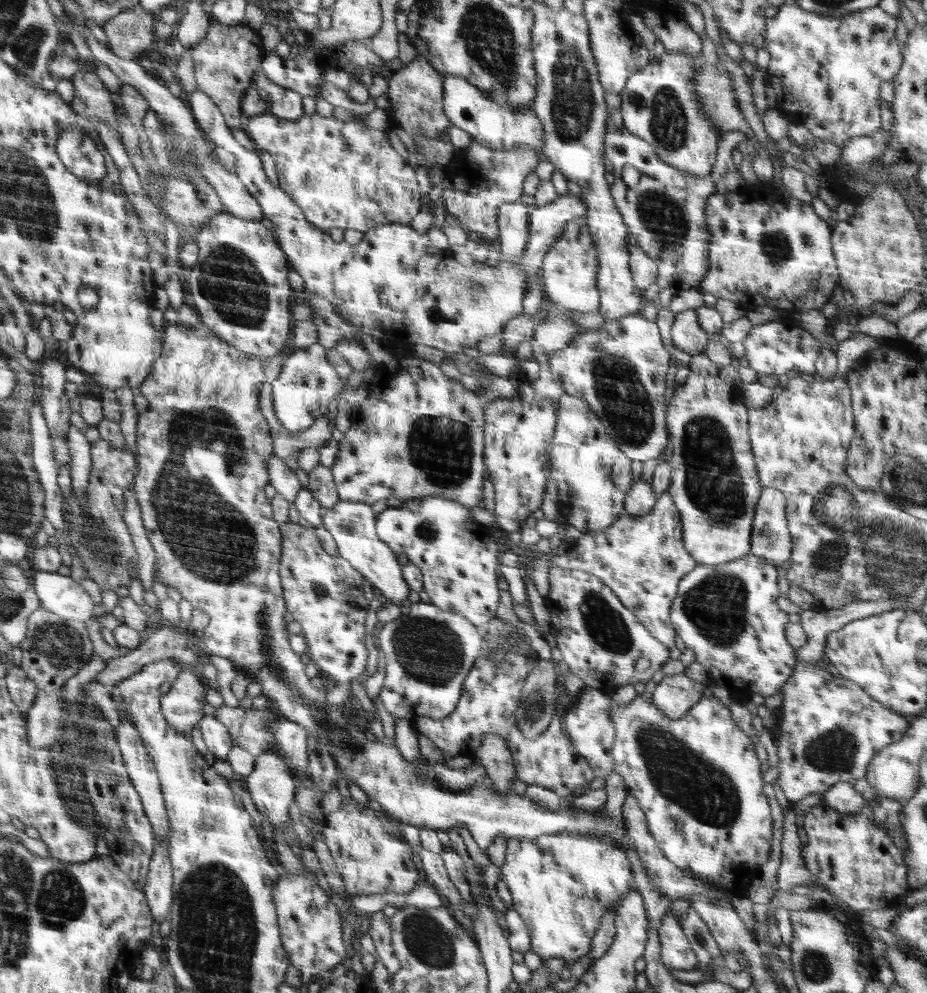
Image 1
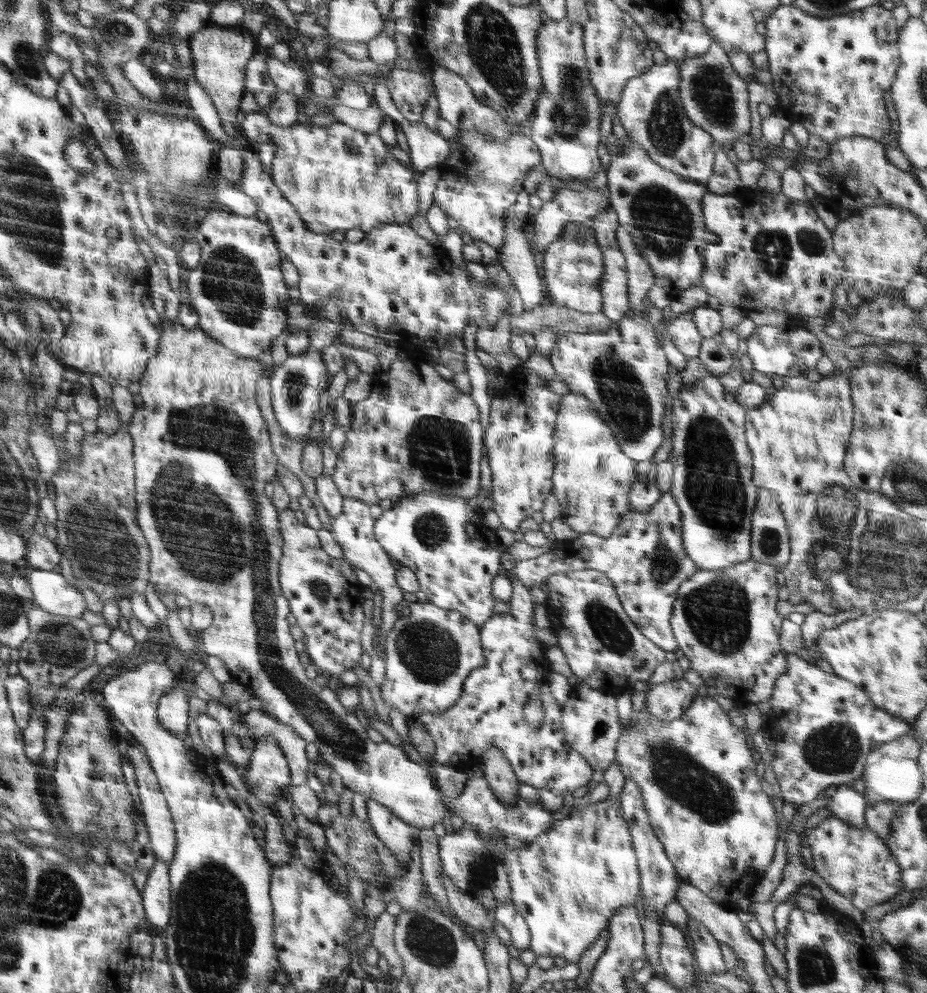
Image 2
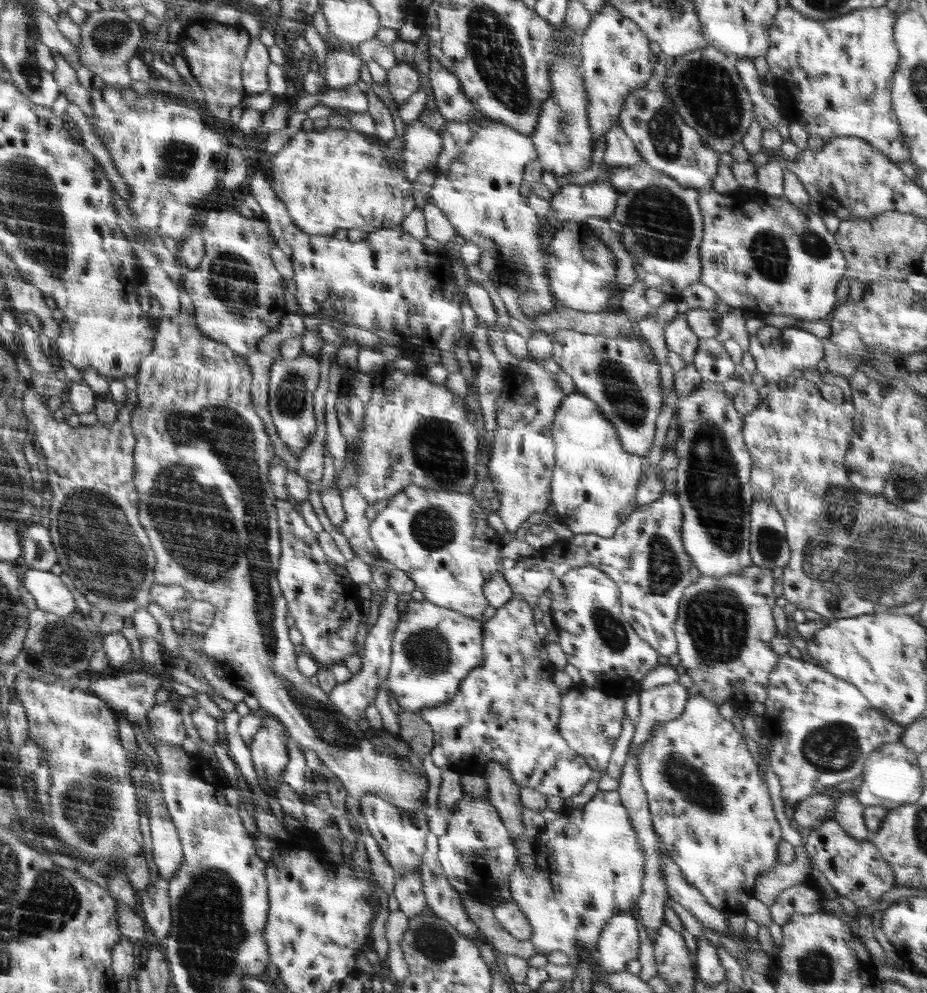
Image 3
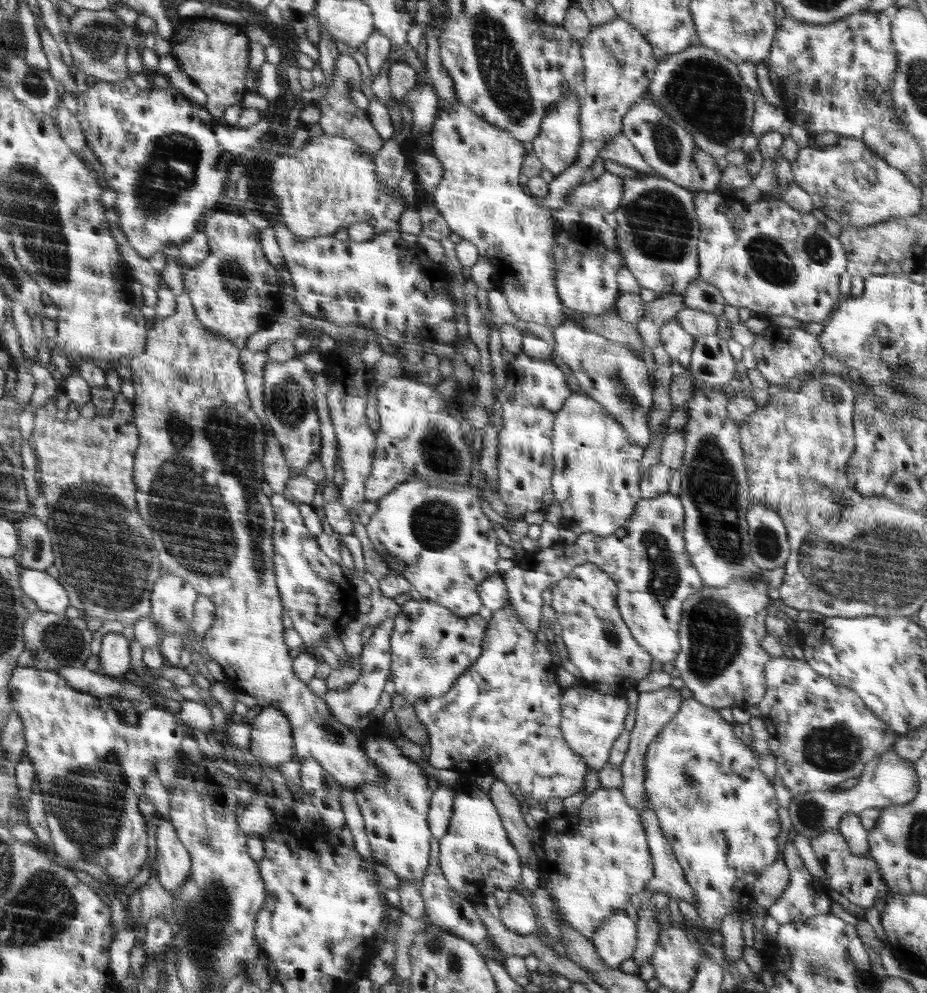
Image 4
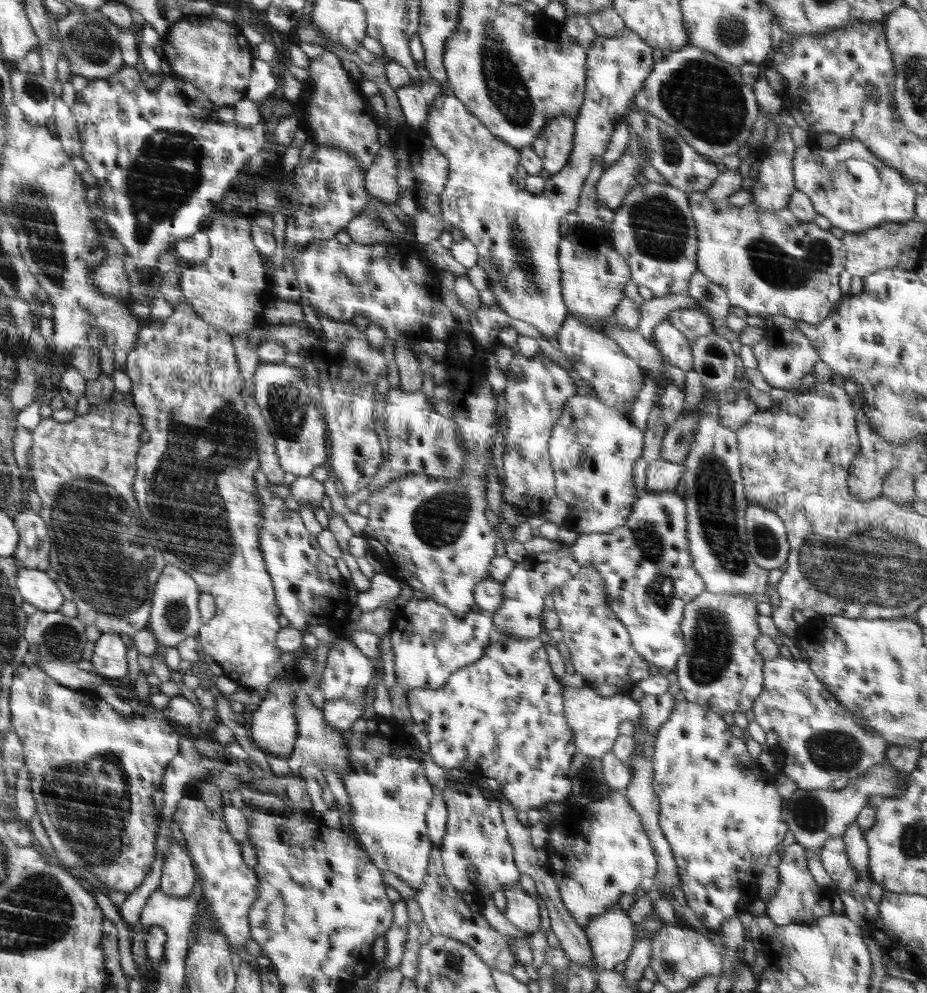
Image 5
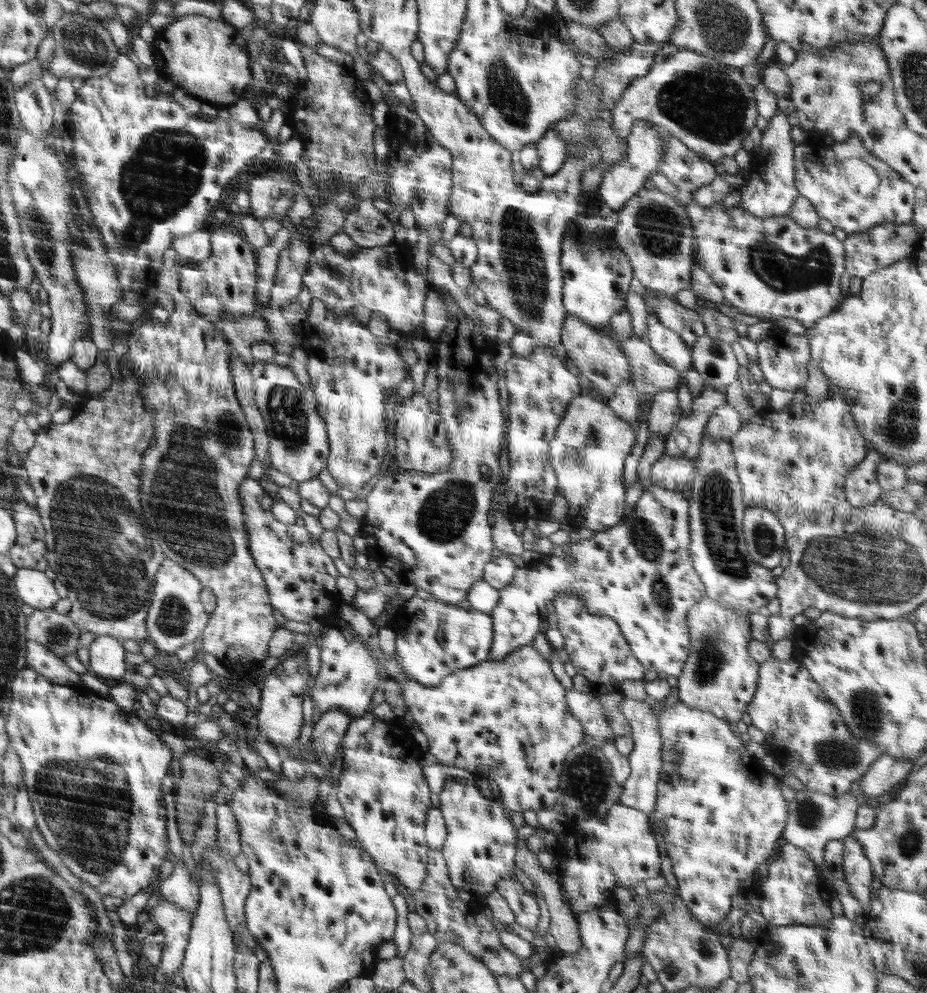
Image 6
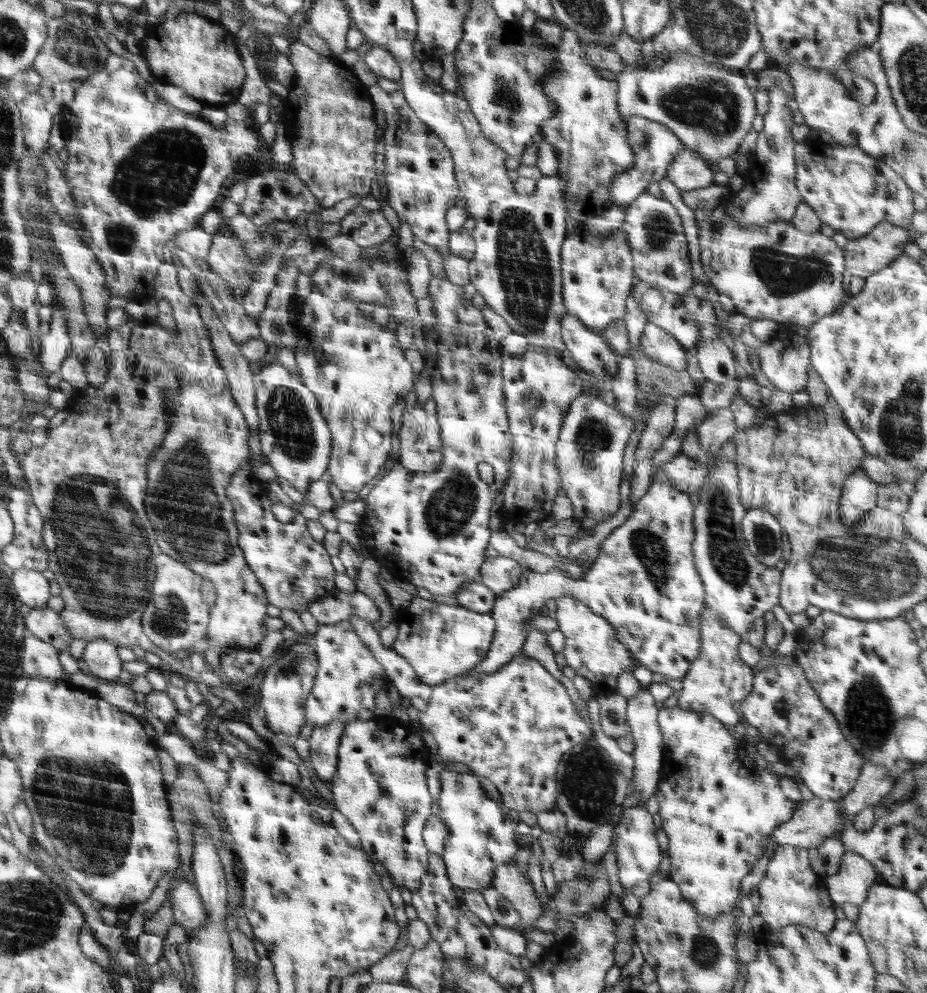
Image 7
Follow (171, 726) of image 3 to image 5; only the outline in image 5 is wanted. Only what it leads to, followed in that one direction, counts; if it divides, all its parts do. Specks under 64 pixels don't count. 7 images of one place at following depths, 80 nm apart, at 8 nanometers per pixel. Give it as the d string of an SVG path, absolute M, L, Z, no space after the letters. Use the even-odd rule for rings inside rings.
M36 664L19 666L10 690L10 723L22 742L35 814L38 814L57 856L67 867L91 870L110 890L129 895L142 884L156 858L156 822L161 822L162 816L156 816L152 794L162 784L164 771L172 758L179 754L181 738L173 729L172 722L159 710L124 720L98 693L66 687ZM126 784L132 804L128 814Z

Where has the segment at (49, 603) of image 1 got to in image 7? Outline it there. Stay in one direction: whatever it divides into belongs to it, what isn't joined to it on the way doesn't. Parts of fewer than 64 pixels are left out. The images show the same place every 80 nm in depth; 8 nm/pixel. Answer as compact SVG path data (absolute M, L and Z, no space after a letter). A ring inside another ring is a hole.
M20 568L13 570L11 578L16 596L22 604L27 604L32 609L47 606L52 595L49 580L41 572Z

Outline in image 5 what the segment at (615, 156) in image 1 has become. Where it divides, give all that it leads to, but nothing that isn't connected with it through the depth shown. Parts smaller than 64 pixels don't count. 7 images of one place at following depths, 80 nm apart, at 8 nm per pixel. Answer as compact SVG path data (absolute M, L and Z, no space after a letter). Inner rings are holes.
M649 181L644 186L633 186L622 207L613 212L613 248L626 259L631 280L650 289L656 297L688 291L690 280L698 271L697 231L687 196L670 184Z

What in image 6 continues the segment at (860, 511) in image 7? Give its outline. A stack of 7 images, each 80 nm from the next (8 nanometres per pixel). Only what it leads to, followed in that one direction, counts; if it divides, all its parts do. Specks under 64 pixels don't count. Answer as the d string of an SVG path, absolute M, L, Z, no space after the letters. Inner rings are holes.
M871 442L866 443L866 448L865 459L847 474L845 480L845 499L852 506L874 505L883 494L876 478L876 469L879 462L888 458L880 454Z

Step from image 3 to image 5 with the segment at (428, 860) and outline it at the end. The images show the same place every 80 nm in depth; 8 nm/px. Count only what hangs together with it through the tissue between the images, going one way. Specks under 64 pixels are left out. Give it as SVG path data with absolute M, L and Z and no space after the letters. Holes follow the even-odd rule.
M434 846L429 854L430 864L422 888L416 890L415 899L423 914L431 934L442 934L471 946L471 949L492 969L510 973L515 963L515 953L507 945L505 936L500 935L482 914L475 914L466 905L462 894L457 891L444 872L439 846Z

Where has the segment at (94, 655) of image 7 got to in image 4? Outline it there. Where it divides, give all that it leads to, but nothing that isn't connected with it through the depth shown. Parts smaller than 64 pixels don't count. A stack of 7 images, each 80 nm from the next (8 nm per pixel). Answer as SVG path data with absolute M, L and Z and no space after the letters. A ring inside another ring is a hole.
M122 633L105 634L98 654L100 666L95 671L108 676L131 675L129 648L128 640Z

